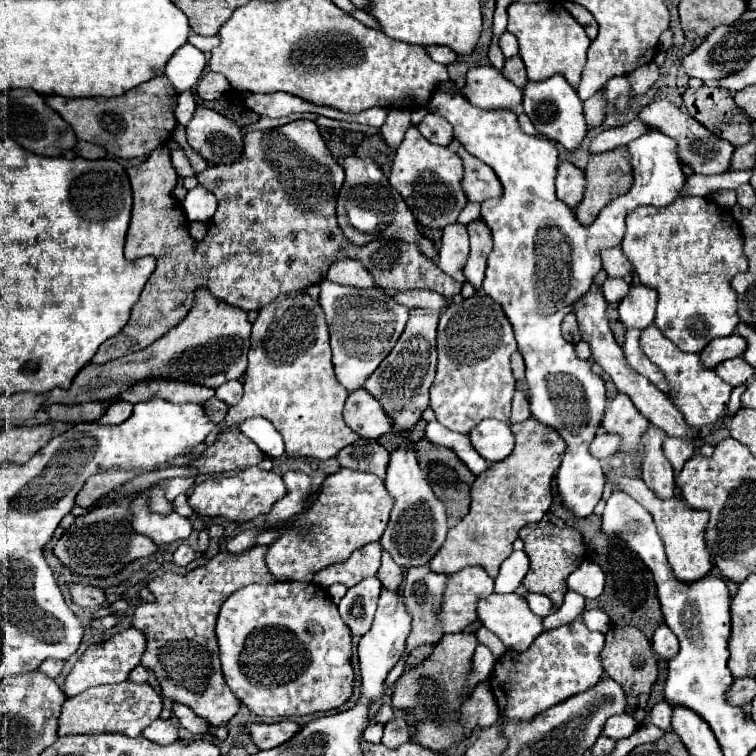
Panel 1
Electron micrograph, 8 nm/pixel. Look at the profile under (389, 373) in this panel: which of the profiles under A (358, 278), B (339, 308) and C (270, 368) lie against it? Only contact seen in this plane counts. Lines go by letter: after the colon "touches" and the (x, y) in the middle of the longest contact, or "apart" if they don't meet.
A: apart
B: touches (390, 351)
C: apart

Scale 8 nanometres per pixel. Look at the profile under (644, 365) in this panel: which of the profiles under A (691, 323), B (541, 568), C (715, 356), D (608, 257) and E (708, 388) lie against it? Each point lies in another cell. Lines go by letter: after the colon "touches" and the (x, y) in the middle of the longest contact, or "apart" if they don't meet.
A: apart
B: apart
C: apart
D: apart
E: touches (653, 362)

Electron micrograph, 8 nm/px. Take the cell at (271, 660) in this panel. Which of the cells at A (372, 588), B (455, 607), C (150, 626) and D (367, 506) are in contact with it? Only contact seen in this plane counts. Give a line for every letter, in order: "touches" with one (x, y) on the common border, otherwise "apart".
A: touches (343, 620)
B: apart
C: touches (217, 640)
D: touches (295, 581)

